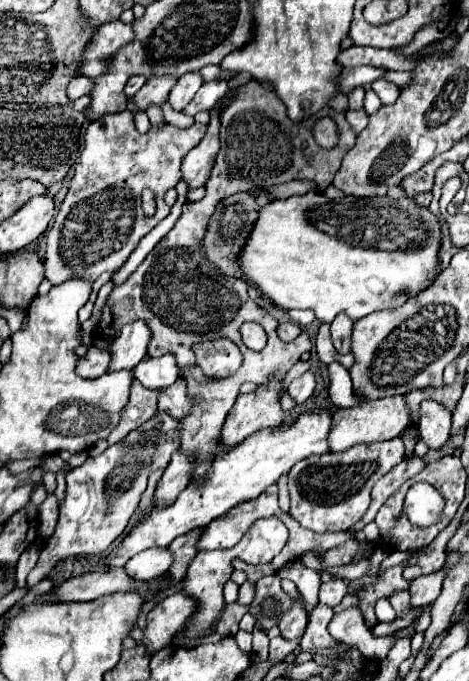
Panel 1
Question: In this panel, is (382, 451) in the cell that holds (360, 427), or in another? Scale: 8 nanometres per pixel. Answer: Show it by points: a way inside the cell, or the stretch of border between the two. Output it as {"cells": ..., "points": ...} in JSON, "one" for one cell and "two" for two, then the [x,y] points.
{"cells":"two","points":[[330,451],[336,453],[347,450],[349,447],[357,446],[358,444],[371,444],[372,442],[391,440],[392,438],[401,437]]}

